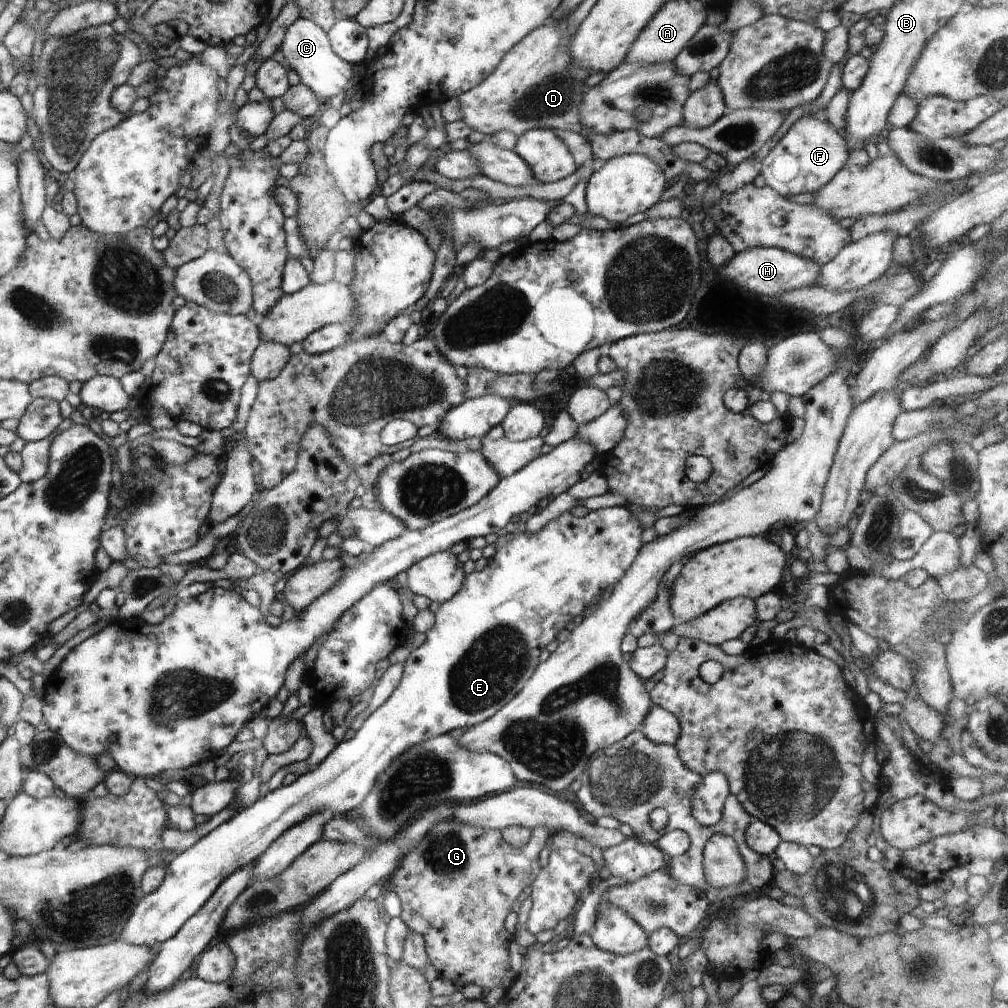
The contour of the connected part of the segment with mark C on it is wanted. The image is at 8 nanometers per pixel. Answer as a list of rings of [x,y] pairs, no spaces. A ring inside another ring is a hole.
[[[302,17],[295,20],[286,30],[280,50],[290,64],[290,68],[299,74],[301,83],[319,98],[332,98],[342,90],[355,87],[350,81],[352,80],[351,64],[344,62],[332,50],[327,33],[311,20]]]

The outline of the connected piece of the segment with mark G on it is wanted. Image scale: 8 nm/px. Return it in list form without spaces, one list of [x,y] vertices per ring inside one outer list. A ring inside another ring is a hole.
[[[445,822],[439,823],[430,830],[429,834],[422,839],[422,842],[419,842],[418,846],[404,857],[402,864],[398,867],[398,870],[392,878],[385,882],[384,887],[396,893],[398,898],[401,900],[403,909],[399,917],[408,925],[410,930],[419,932],[425,938],[425,948],[428,950],[427,955],[431,965],[436,969],[438,978],[448,978],[448,980],[451,980],[452,984],[454,984],[458,990],[462,990],[462,988],[467,984],[477,984],[484,989],[485,993],[495,986],[508,989],[508,987],[513,983],[517,974],[511,970],[510,953],[508,953],[508,951],[509,945],[514,938],[506,930],[505,920],[508,913],[511,911],[512,904],[514,904],[516,898],[522,894],[522,891],[526,886],[530,886],[534,880],[536,880],[541,869],[538,862],[538,856],[550,841],[550,836],[552,836],[553,833],[554,831],[551,832],[547,826],[536,826],[535,829],[531,830],[530,840],[517,849],[510,846],[505,841],[501,830],[459,825],[456,822]]]

